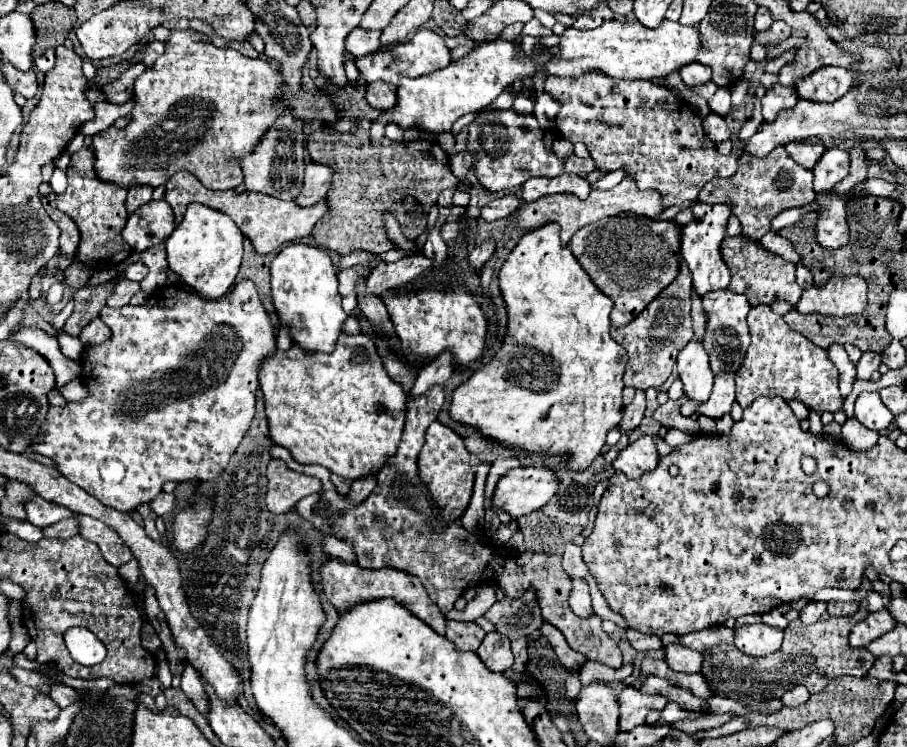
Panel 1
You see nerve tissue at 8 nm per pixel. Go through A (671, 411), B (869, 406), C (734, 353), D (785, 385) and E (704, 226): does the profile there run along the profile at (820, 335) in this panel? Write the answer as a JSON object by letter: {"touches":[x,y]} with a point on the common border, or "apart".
{"A":"apart","B":"apart","C":"apart","D":{"touches":[803,335]},"E":"apart"}

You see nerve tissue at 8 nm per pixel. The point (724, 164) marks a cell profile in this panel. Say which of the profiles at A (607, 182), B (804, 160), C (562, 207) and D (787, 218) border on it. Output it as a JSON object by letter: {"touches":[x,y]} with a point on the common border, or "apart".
{"A":{"touches":[618,169]},"B":"apart","C":{"touches":[648,189]},"D":"apart"}

